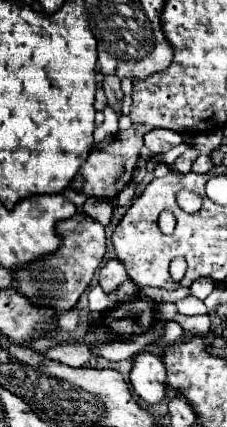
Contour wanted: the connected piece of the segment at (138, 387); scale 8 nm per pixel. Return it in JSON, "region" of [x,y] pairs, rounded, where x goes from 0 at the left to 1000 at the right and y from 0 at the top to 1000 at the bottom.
{"region":[[[626,822],[590,836],[573,897],[617,934],[634,934],[661,948],[705,944],[731,920],[722,888],[731,888],[731,864],[696,831],[661,822]]]}

